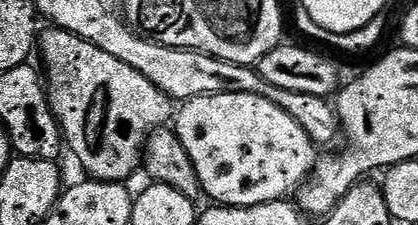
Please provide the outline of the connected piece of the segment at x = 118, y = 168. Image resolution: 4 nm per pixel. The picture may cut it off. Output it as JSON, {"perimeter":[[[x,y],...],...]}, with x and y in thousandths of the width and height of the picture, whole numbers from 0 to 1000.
{"perimeter":[[[112,120],[96,160],[96,231],[110,280],[108,333],[115,342],[115,422],[120,484],[139,529],[148,573],[153,640],[177,671],[191,742],[218,800],[309,804],[321,760],[333,760],[344,711],[344,662],[352,622],[376,569],[404,556],[419,511],[421,480],[404,427],[373,400],[335,311],[316,311],[316,293],[297,293],[287,258],[268,258],[268,240],[249,240],[239,204],[191,169],[151,124]]]}

